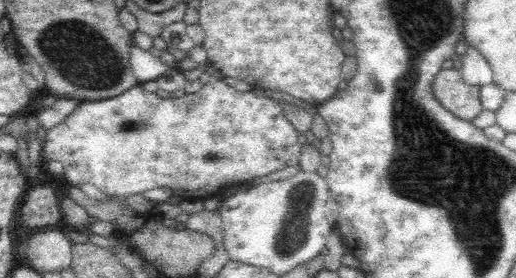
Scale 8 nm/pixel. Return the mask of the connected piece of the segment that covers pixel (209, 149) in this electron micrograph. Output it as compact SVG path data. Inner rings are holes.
M213 79L210 83L203 85L195 93L186 93L184 96L173 98L161 98L155 92L145 90L141 83L126 89L123 93L109 99L99 101L82 102L77 109L73 109L69 117L56 127L47 130L47 137L42 145L42 156L44 161L60 161L64 168L63 178L70 186L79 186L81 184L93 184L101 192L115 197L131 195L134 193L143 193L155 188L166 187L185 200L204 199L207 196L220 195L223 189L231 186L248 183L250 180L261 178L270 173L283 170L287 167L299 165L299 159L302 153L302 145L299 144L298 132L293 125L285 118L283 108L277 100L271 100L267 96L255 95L251 90L240 91L227 85L223 80Z

